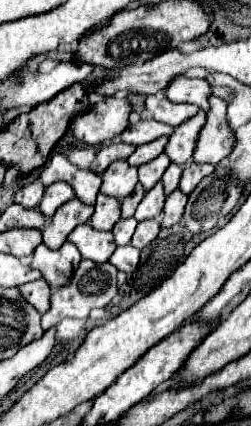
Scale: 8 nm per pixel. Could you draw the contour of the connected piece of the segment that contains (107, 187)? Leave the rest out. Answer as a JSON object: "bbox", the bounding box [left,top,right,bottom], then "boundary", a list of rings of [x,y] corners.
{"bbox":[100,160,138,200],"boundary":[[[118,160],[104,172],[100,192],[106,196],[114,196],[116,200],[122,200],[134,190],[136,184],[138,184],[138,170],[130,166],[126,160]]]}

